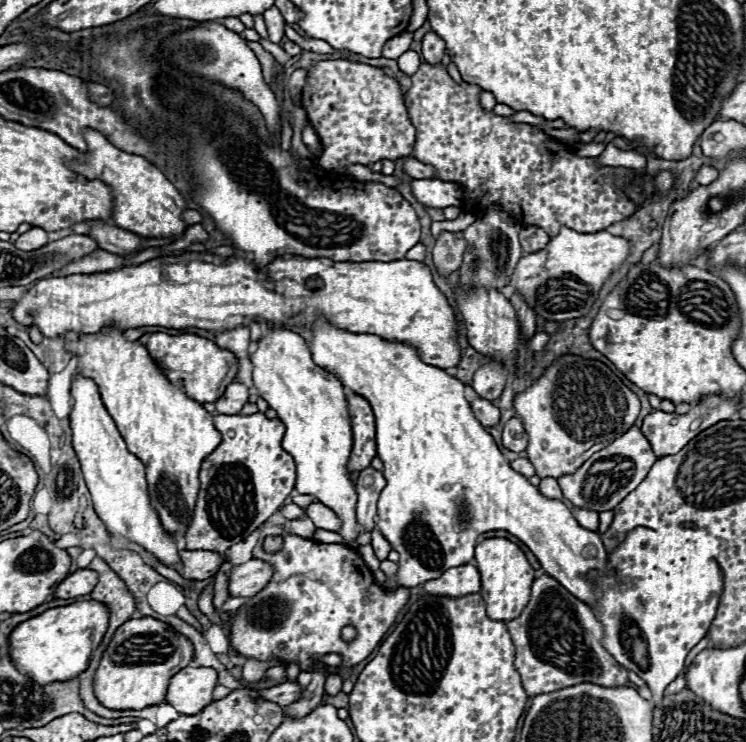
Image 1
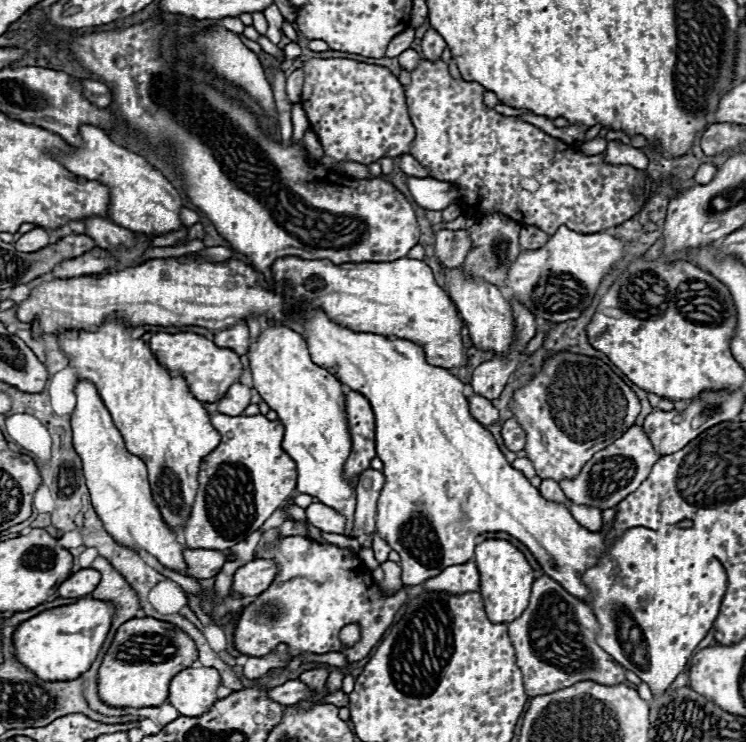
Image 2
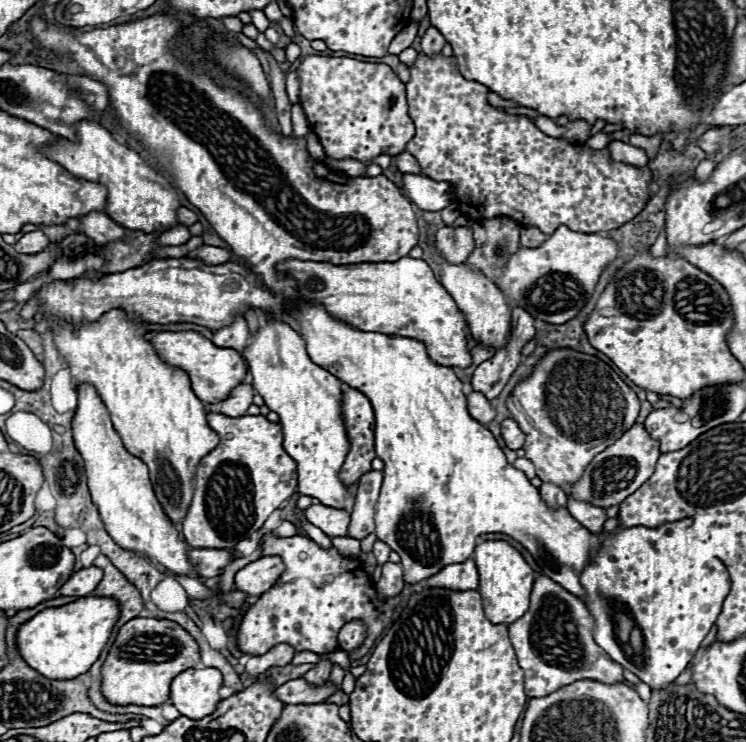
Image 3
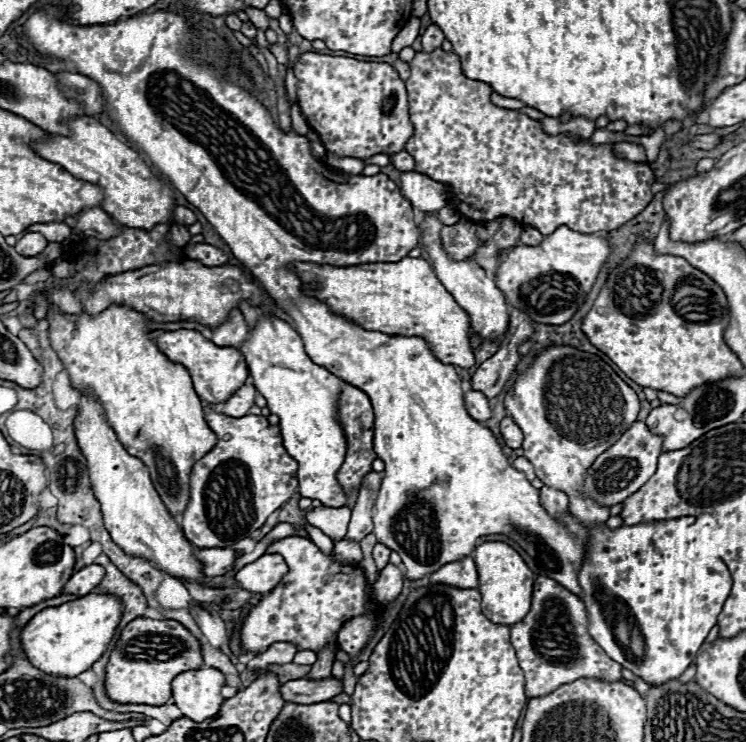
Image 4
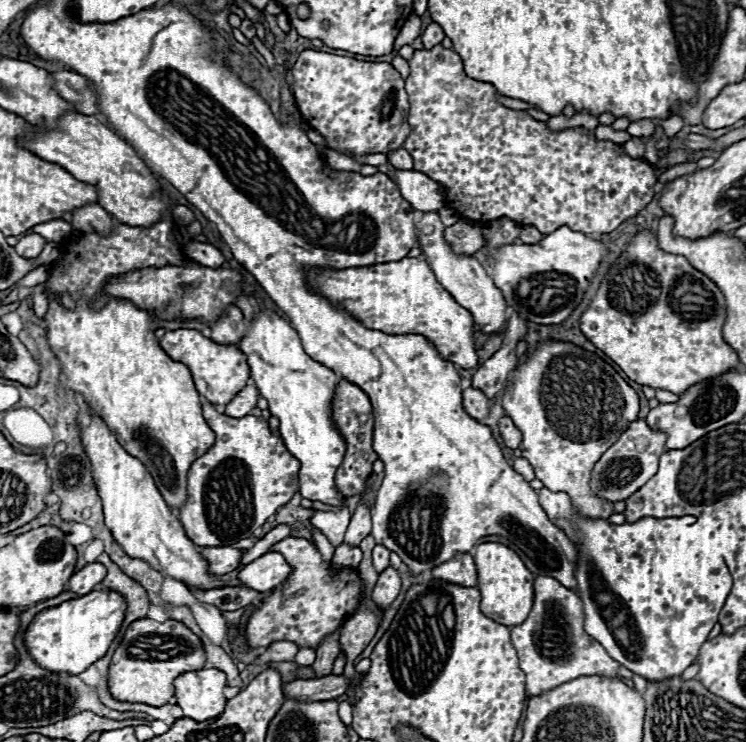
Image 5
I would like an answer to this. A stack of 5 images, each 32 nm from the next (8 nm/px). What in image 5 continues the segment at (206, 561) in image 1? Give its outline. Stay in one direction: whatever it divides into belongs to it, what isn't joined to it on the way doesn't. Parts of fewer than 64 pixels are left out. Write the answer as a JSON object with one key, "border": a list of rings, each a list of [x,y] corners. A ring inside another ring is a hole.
{"border":[[[206,546],[202,554],[208,558],[212,574],[228,574],[240,566],[244,552],[234,546]]]}

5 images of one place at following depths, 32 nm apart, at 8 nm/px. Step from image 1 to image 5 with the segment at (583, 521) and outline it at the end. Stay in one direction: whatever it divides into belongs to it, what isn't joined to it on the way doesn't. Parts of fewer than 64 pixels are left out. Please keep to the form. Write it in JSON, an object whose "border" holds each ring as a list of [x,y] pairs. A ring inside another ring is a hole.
{"border":[[[546,338],[536,344],[522,366],[512,370],[502,390],[502,408],[522,432],[520,450],[532,464],[536,478],[550,490],[566,490],[584,516],[610,518],[614,502],[592,494],[592,466],[638,418],[636,390],[594,352]]]}

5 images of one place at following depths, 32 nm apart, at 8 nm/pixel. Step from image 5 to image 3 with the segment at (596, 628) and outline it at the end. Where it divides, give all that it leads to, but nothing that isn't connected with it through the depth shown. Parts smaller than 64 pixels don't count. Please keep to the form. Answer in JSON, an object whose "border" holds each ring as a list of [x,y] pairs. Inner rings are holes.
{"border":[[[542,484],[542,486],[540,486],[540,496],[542,496],[542,500],[544,500],[552,510],[566,508],[566,500],[568,500],[568,496],[566,496],[564,490],[560,490],[558,486]],[[668,522],[658,528],[630,526],[616,532],[594,532],[600,540],[596,554],[584,566],[580,584],[586,590],[584,602],[594,618],[594,640],[606,654],[634,672],[652,690],[676,680],[694,658],[708,630],[714,626],[722,602],[728,596],[728,570],[716,556],[700,552],[692,542],[684,542],[682,522]]]}

